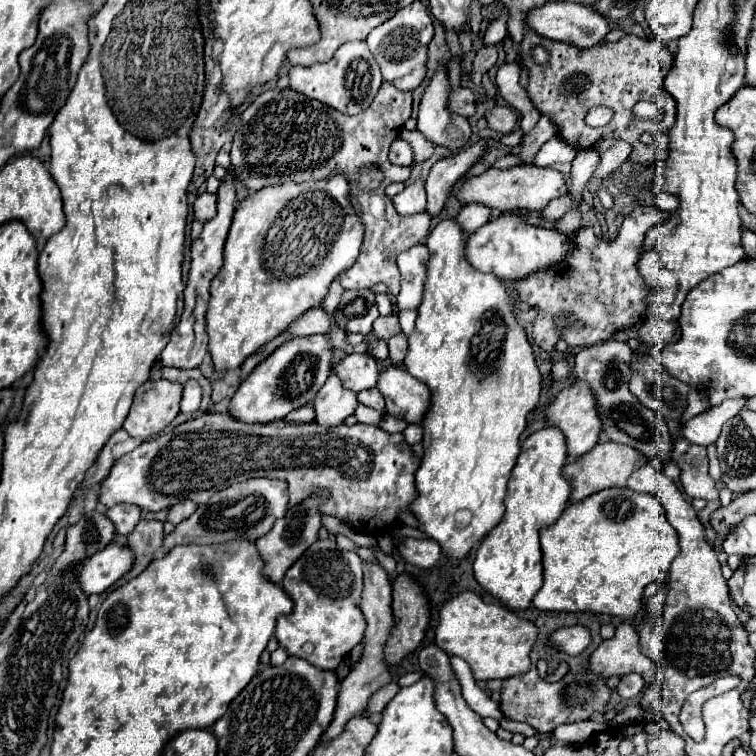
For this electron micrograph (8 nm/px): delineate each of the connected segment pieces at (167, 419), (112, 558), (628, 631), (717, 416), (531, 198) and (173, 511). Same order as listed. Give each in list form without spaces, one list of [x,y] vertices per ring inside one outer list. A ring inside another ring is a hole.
[[[147,380],[135,392],[133,406],[125,418],[123,430],[131,438],[157,438],[179,414],[183,386],[169,380]]]
[[[111,544],[105,550],[87,558],[79,568],[79,582],[87,596],[105,592],[111,584],[115,584],[121,576],[127,574],[131,564],[135,562],[135,554],[127,550],[127,546]]]
[[[619,624],[615,630],[615,636],[611,640],[601,642],[601,646],[591,654],[589,658],[589,670],[593,674],[603,674],[603,678],[611,678],[611,676],[625,676],[625,674],[641,674],[645,680],[651,678],[655,664],[639,650],[639,634],[635,632],[635,628],[631,624]]]
[[[731,398],[715,408],[709,408],[707,412],[697,414],[683,426],[683,438],[699,446],[713,444],[721,434],[721,426],[733,418],[745,406],[745,402],[747,398]]]
[[[513,166],[507,170],[489,168],[481,176],[465,180],[463,186],[455,192],[455,198],[461,204],[479,202],[479,204],[499,210],[499,212],[515,212],[515,210],[539,212],[547,206],[547,202],[551,198],[565,196],[565,194],[567,194],[567,182],[559,170],[539,168],[539,166]]]
[[[187,500],[187,502],[179,502],[179,504],[175,504],[175,506],[169,508],[169,512],[167,512],[167,522],[171,522],[171,524],[179,524],[181,520],[189,518],[189,516],[195,512],[195,508],[197,508],[197,506],[195,506],[191,500]]]

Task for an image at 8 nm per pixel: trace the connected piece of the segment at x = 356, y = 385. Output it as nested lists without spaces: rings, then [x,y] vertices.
[[[347,354],[331,368],[333,374],[347,386],[347,390],[353,390],[355,394],[367,388],[373,388],[379,378],[379,368],[375,358],[369,354]]]

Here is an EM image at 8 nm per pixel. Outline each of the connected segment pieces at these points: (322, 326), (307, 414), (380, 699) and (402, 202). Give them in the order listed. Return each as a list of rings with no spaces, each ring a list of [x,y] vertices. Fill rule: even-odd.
[[[313,308],[313,310],[307,310],[297,322],[293,322],[285,332],[295,332],[297,336],[325,334],[325,332],[329,332],[331,326],[333,326],[333,322],[329,320],[329,316],[321,308]]]
[[[303,406],[303,408],[287,414],[285,420],[287,420],[287,422],[297,422],[297,424],[307,424],[307,422],[311,422],[313,418],[315,418],[313,408],[311,408],[311,406]]]
[[[385,684],[383,688],[379,688],[379,690],[371,696],[371,706],[367,706],[367,714],[369,714],[369,716],[379,714],[379,712],[387,706],[387,702],[397,694],[397,690],[399,690],[397,684]]]
[[[417,176],[413,182],[409,182],[405,186],[405,190],[399,192],[393,198],[393,204],[395,204],[395,210],[401,216],[425,212],[425,206],[427,206],[427,202],[425,202],[425,182],[421,180],[421,176]]]

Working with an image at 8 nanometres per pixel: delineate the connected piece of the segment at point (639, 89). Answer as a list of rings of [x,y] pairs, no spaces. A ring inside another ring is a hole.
[[[527,32],[523,38],[523,60],[529,68],[529,98],[535,108],[549,116],[557,126],[557,134],[575,150],[593,148],[595,142],[613,134],[631,144],[631,164],[647,166],[649,160],[657,158],[657,144],[643,144],[639,138],[643,132],[651,132],[655,140],[661,140],[665,132],[673,126],[675,120],[675,100],[663,86],[663,78],[667,76],[673,56],[659,40],[643,40],[637,36],[623,36],[617,42],[601,42],[591,48],[577,48],[571,44],[555,42],[537,36],[535,32]],[[535,46],[543,46],[549,52],[549,62],[537,64],[531,56]],[[641,100],[651,100],[659,106],[659,120],[637,120],[633,116],[633,106]],[[607,106],[613,110],[613,120],[603,128],[591,128],[585,124],[585,114],[589,108]]]

